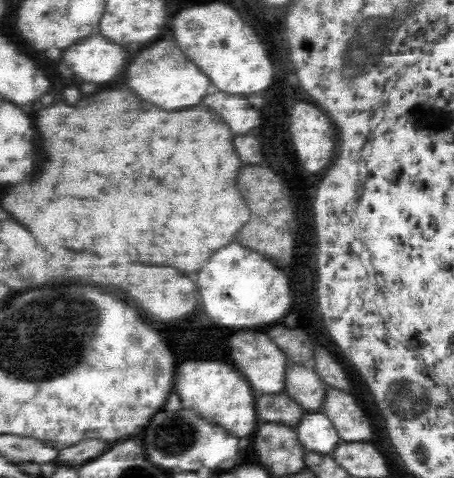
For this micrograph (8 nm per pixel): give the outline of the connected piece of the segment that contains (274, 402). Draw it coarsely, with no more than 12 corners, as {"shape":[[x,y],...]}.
{"shape":[[284,392],[260,394],[260,423],[296,427],[306,413]]}

